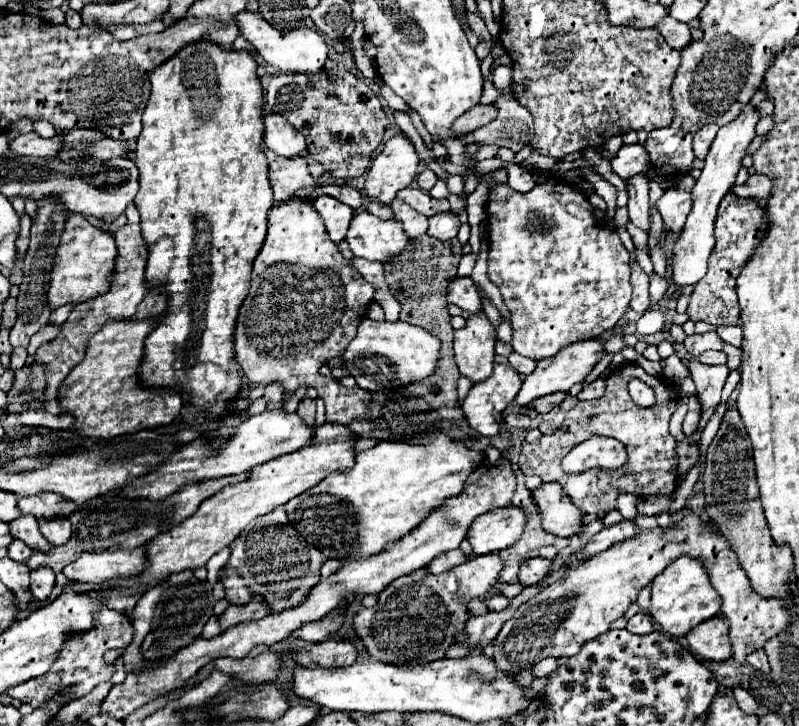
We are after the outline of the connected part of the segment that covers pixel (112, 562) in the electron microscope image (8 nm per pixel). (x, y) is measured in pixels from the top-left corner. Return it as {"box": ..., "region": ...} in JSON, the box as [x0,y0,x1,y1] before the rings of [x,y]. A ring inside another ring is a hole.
{"box":[67,549,145,583],"region":[[[145,549],[131,551],[83,551],[67,565],[67,579],[79,583],[101,583],[113,577],[129,577],[143,571]]]}

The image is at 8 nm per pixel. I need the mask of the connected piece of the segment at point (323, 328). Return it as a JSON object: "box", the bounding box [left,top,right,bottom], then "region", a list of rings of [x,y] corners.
{"box":[235,199,375,425],"region":[[[289,199],[275,205],[269,211],[269,231],[265,243],[253,263],[249,295],[239,309],[235,325],[235,361],[243,371],[247,387],[259,389],[269,383],[279,383],[285,393],[295,393],[301,385],[313,387],[325,401],[327,423],[349,425],[355,419],[363,419],[363,415],[367,415],[367,399],[371,399],[371,393],[363,391],[359,385],[347,389],[335,377],[323,377],[319,367],[329,359],[343,355],[347,343],[355,337],[359,321],[365,317],[373,301],[373,293],[375,287],[365,281],[339,253],[337,245],[327,239],[323,219],[319,219],[309,201]]]}

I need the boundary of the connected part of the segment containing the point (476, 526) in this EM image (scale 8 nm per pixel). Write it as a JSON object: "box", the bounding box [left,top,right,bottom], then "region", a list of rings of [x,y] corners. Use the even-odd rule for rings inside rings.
{"box":[467,505,527,555],"region":[[[513,505],[479,515],[467,535],[473,553],[487,555],[511,547],[523,535],[523,523],[527,523],[527,513]]]}

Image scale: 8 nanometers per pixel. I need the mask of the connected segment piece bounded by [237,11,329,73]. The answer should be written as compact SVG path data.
M243 11L237 15L237 25L241 29L241 35L277 71L283 71L283 73L289 73L289 71L291 73L319 73L319 71L323 71L327 55L329 55L329 47L317 31L313 31L309 27L295 29L295 31L279 31L279 29L273 29L261 17L261 13L249 13L249 11Z

